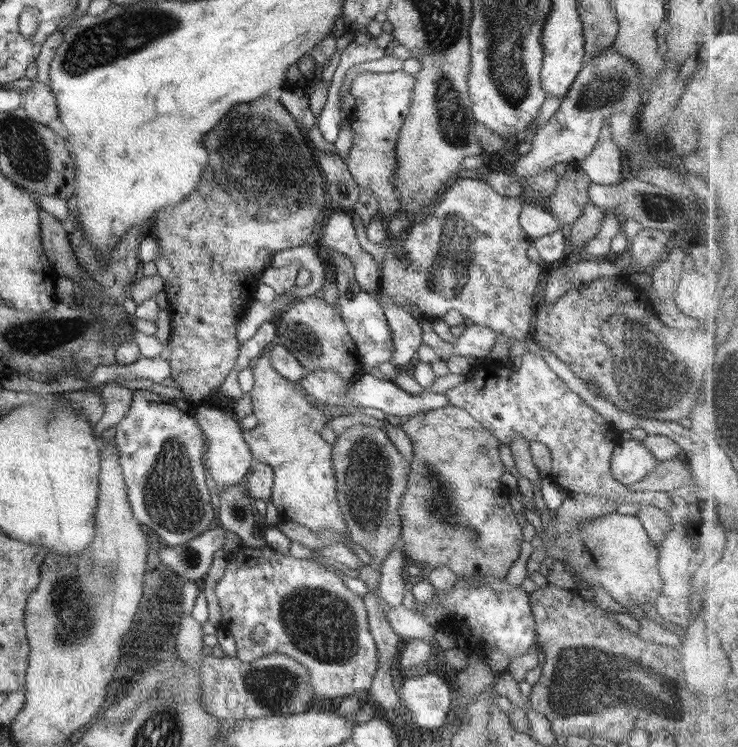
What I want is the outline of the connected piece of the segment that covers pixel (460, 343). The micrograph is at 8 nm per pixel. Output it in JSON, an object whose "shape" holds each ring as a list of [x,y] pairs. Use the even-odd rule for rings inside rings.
{"shape":[[[468,322],[468,327],[454,342],[454,350],[460,356],[485,360],[490,352],[494,351],[497,342],[495,330],[488,328],[488,326],[474,325]]]}

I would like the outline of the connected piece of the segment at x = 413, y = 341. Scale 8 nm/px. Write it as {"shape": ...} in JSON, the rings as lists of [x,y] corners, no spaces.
{"shape":[[[375,296],[382,305],[391,330],[394,344],[392,364],[398,370],[404,369],[406,364],[410,364],[416,358],[416,352],[422,346],[422,326],[402,306],[396,306],[388,296]]]}

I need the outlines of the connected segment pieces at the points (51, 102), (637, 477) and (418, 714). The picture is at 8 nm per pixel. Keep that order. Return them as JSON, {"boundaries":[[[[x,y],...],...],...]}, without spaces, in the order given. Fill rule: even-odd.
{"boundaries":[[[[35,80],[34,85],[27,89],[23,100],[22,105],[32,120],[48,125],[51,120],[58,118],[56,96],[45,83]]],[[[626,435],[611,456],[613,478],[626,486],[643,480],[658,464],[659,461],[650,449],[643,446],[643,442]]],[[[432,668],[426,676],[404,678],[400,698],[419,730],[443,729],[454,711],[454,692],[449,681]]]]}

